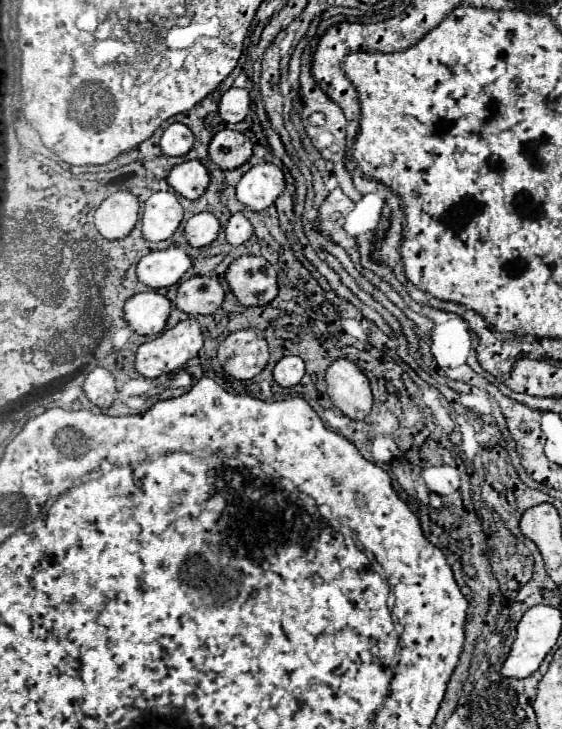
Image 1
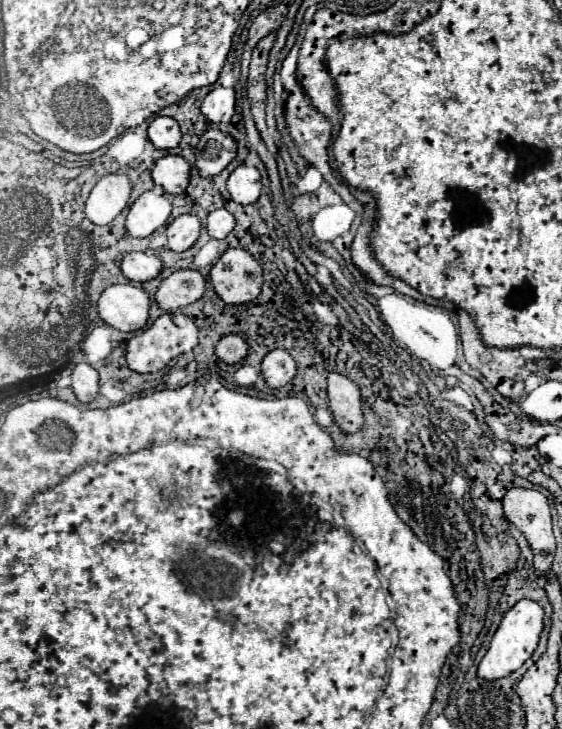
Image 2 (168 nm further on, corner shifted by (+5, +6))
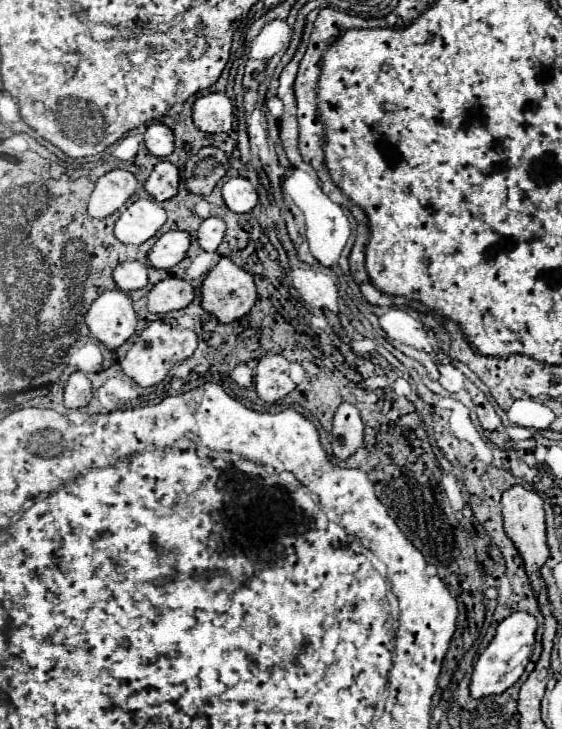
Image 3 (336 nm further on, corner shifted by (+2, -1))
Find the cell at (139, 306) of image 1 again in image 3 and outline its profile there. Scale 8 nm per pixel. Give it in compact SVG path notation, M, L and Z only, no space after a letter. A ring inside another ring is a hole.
M113 289L101 293L85 315L91 337L107 345L109 349L121 347L137 327L137 315L133 311L127 293Z

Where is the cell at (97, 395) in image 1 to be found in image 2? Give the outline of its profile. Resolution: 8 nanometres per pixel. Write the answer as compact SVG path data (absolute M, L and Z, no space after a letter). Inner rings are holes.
M76 364L72 372L72 390L82 404L90 404L100 390L100 374L90 364Z

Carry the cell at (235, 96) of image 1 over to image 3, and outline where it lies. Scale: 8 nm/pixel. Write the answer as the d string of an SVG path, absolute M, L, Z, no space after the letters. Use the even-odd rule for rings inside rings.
M207 93L193 103L193 123L205 133L227 133L233 125L233 103L225 93Z

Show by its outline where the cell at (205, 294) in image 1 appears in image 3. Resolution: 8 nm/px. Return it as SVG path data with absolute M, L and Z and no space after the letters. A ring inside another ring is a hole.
M169 277L153 285L147 293L147 309L151 313L169 313L187 307L193 301L193 287L177 277Z

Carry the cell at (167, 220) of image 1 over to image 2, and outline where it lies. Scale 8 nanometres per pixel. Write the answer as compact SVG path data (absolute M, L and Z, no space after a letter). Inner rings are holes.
M156 186L148 192L144 192L132 206L126 218L126 230L134 238L146 238L154 230L166 224L170 216L170 202L164 194L162 186Z

